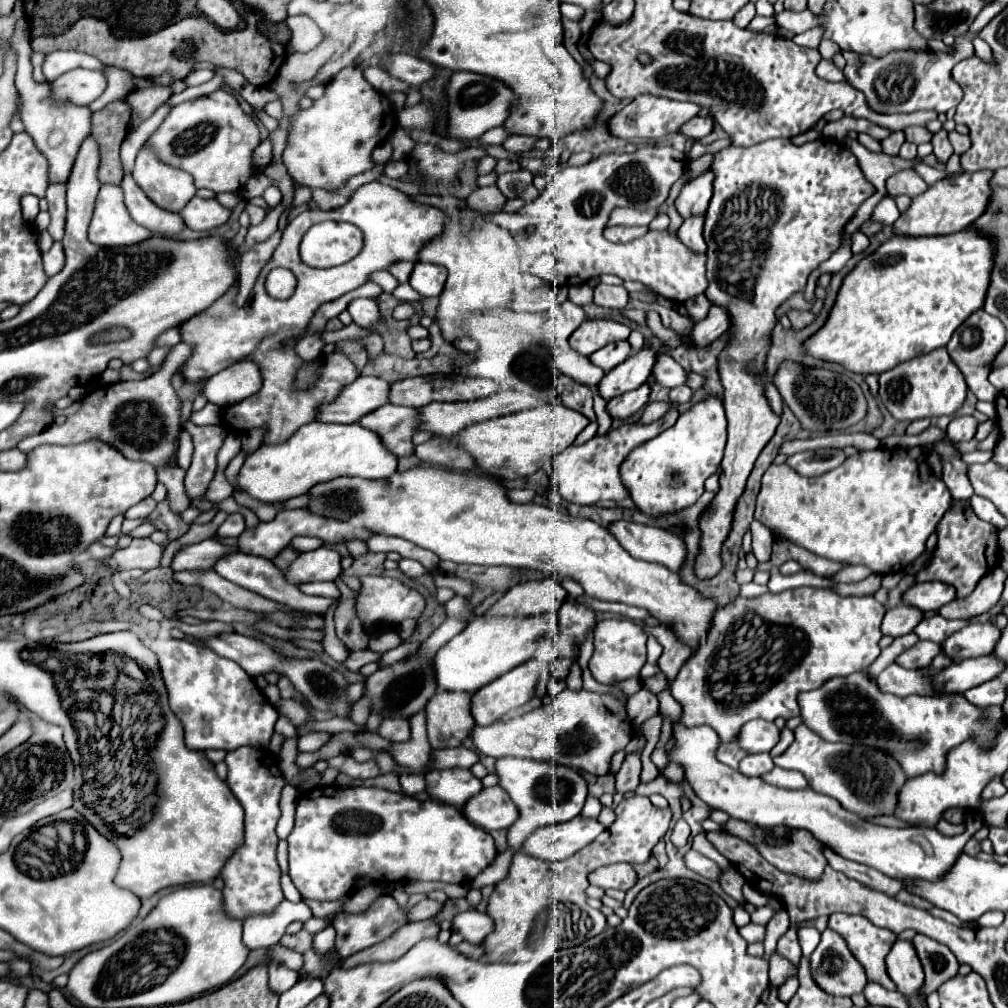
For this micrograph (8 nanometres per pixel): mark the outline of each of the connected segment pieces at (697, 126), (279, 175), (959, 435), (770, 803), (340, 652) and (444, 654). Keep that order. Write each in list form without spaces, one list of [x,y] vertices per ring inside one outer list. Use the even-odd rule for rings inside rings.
[[[696,116],[696,118],[688,120],[686,124],[682,124],[678,132],[684,134],[684,136],[688,136],[688,138],[700,140],[700,138],[704,138],[704,136],[710,134],[710,130],[712,130],[712,122],[714,122],[712,118],[700,118],[700,116]]]
[[[270,162],[268,168],[264,170],[264,174],[268,174],[272,180],[276,180],[278,188],[280,188],[282,194],[284,194],[284,200],[282,200],[284,212],[288,212],[290,206],[292,206],[292,200],[294,200],[294,184],[292,184],[292,180],[290,180],[290,176],[288,176],[284,164],[282,164],[282,162],[276,162],[276,164]]]
[[[960,416],[956,420],[952,420],[948,424],[948,438],[954,442],[962,442],[962,440],[972,440],[978,428],[978,420],[974,416]]]
[[[676,722],[672,728],[672,740],[674,740],[674,746],[670,748],[670,760],[684,768],[686,780],[690,782],[692,790],[708,806],[724,810],[732,818],[744,820],[750,824],[762,824],[762,826],[786,824],[794,828],[806,828],[820,842],[824,842],[826,846],[832,846],[840,856],[866,864],[870,868],[876,868],[882,874],[900,882],[902,880],[936,882],[944,878],[952,870],[952,864],[956,864],[956,860],[960,858],[964,844],[984,824],[982,816],[972,812],[968,816],[966,832],[950,838],[942,836],[934,828],[930,830],[930,828],[916,828],[916,826],[910,826],[910,828],[876,826],[862,820],[854,812],[844,810],[834,798],[818,794],[812,788],[782,790],[766,784],[762,778],[746,778],[738,770],[732,770],[726,764],[718,762],[716,752],[720,746],[720,736],[710,726],[688,728],[682,722]]]
[[[340,599],[332,604],[325,616],[324,632],[325,637],[323,639],[324,651],[331,656],[335,661],[342,663],[349,656],[350,651],[346,646],[338,639],[335,633],[334,626],[334,612],[340,603]]]
[[[548,612],[544,616],[530,616],[528,620],[516,618],[488,620],[486,616],[474,618],[458,636],[454,636],[446,646],[442,646],[434,656],[438,690],[474,694],[476,690],[500,678],[508,670],[530,660],[544,630],[550,632],[556,630],[556,614]]]

